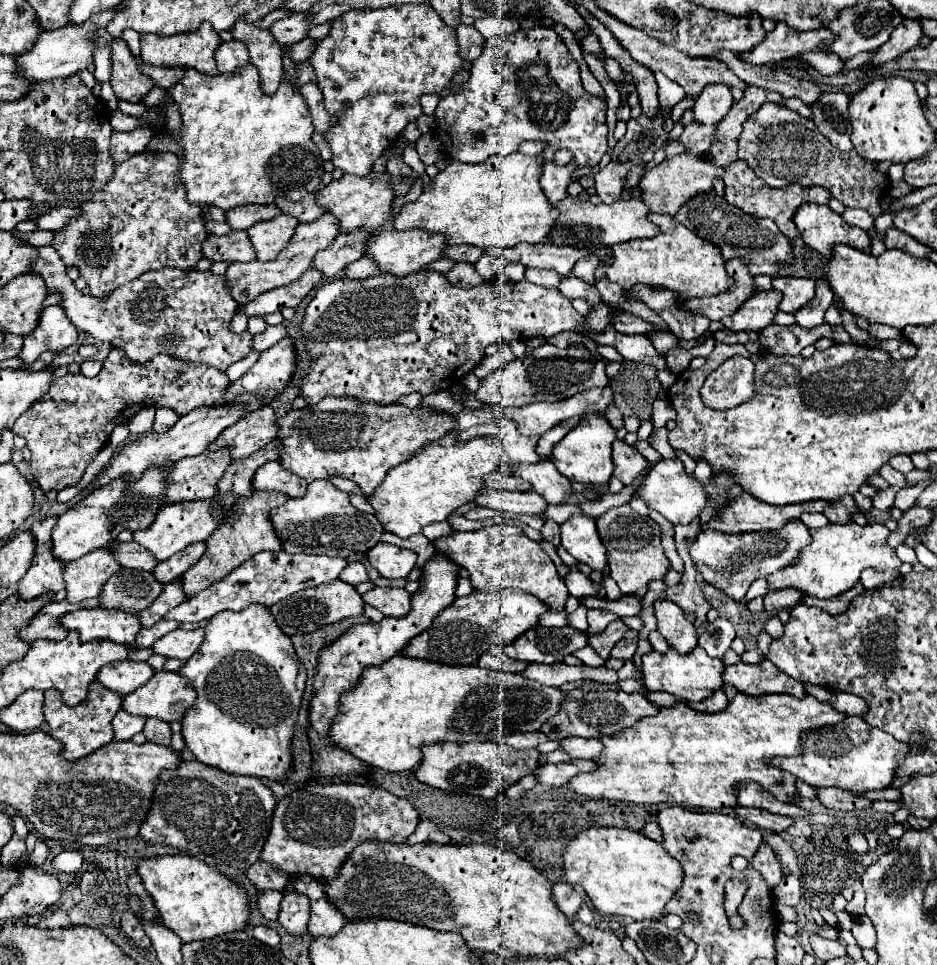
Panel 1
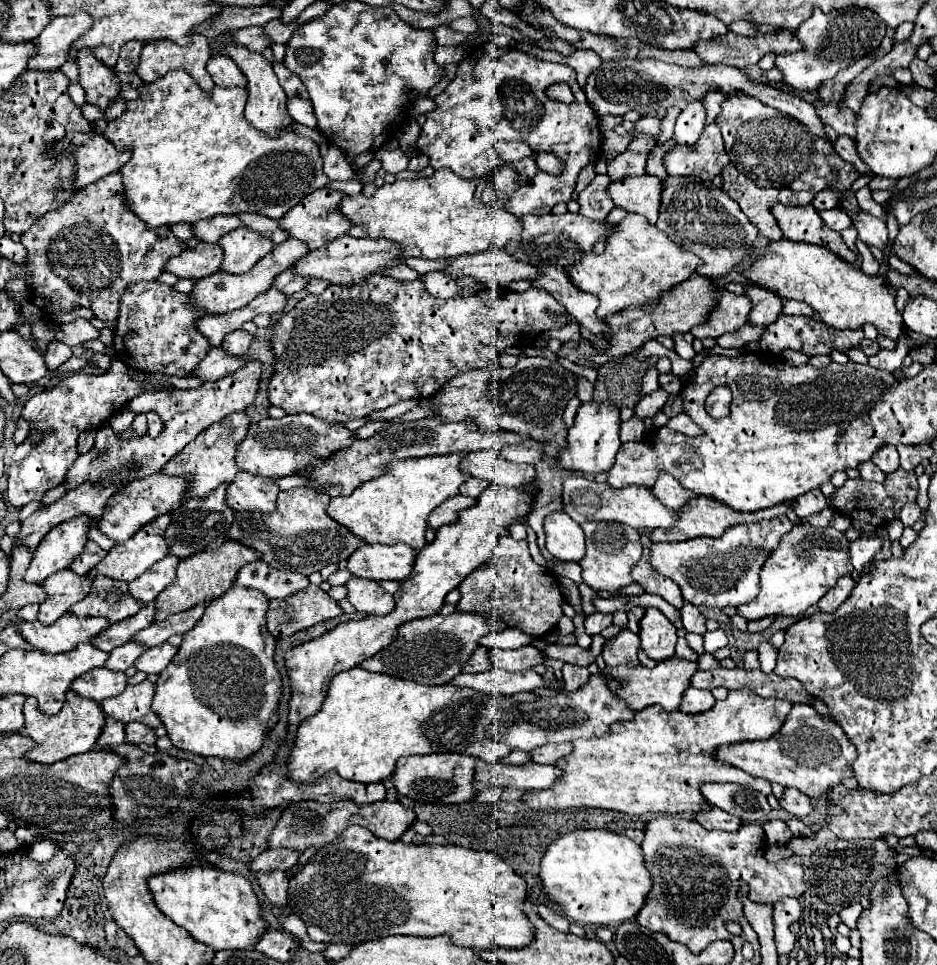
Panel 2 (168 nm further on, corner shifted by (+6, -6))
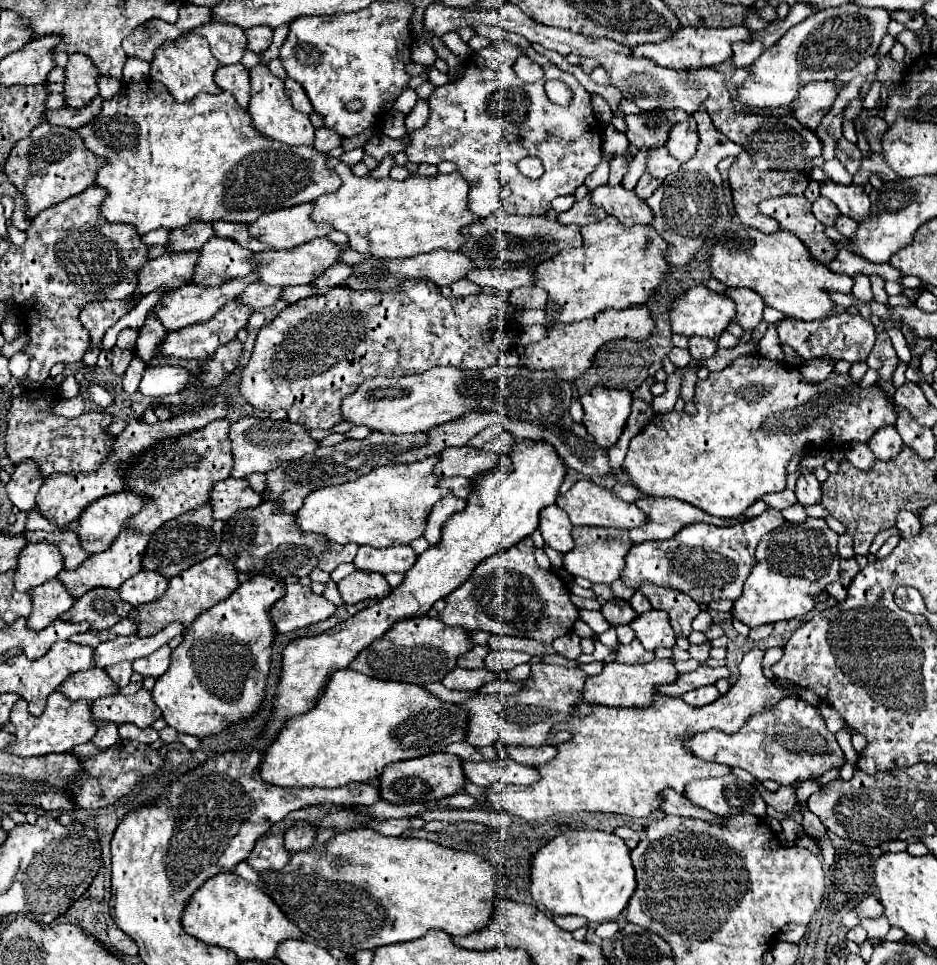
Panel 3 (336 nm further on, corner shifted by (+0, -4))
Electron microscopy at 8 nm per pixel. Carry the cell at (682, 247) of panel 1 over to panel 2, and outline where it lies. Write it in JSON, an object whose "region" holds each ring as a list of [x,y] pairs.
{"region":[[[628,213],[606,241],[604,253],[582,255],[582,259],[568,269],[568,277],[576,287],[600,299],[598,315],[606,317],[628,307],[660,303],[662,293],[690,279],[700,263],[700,257],[676,245],[664,231],[658,231],[658,227],[650,225],[642,215]]]}

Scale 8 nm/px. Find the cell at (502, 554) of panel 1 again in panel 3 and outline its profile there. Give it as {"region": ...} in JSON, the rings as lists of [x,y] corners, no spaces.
{"region":[[[524,537],[510,549],[484,559],[484,563],[480,563],[472,575],[444,599],[446,607],[440,611],[438,619],[444,625],[462,627],[466,631],[482,629],[502,635],[532,637],[542,643],[552,643],[554,639],[568,635],[578,619],[578,609],[572,607],[564,581],[538,567],[534,551],[534,541]]]}

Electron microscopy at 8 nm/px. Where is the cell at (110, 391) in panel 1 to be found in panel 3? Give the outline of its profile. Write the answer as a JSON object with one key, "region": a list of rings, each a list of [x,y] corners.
{"region":[[[24,461],[16,465],[12,479],[6,483],[6,493],[8,499],[20,509],[20,511],[30,511],[36,507],[36,493],[42,487],[44,479],[36,469],[34,461]]]}

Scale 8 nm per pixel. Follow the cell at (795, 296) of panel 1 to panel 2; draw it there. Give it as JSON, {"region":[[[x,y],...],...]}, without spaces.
{"region":[[[746,285],[746,295],[752,299],[754,307],[750,311],[750,323],[754,325],[770,325],[780,317],[784,299],[778,299],[774,291],[766,291],[758,285]]]}

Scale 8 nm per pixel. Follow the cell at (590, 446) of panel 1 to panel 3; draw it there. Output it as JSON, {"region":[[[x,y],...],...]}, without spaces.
{"region":[[[596,385],[580,397],[580,403],[584,407],[584,427],[600,447],[610,449],[622,435],[630,415],[632,393]]]}

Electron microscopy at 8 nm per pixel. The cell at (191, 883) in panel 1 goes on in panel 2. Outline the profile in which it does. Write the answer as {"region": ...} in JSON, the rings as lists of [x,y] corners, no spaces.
{"region":[[[184,867],[168,873],[158,873],[148,879],[156,907],[170,917],[178,927],[184,927],[198,943],[220,949],[250,949],[266,931],[266,921],[260,917],[258,897],[250,881],[242,875],[226,873],[214,867]]]}

